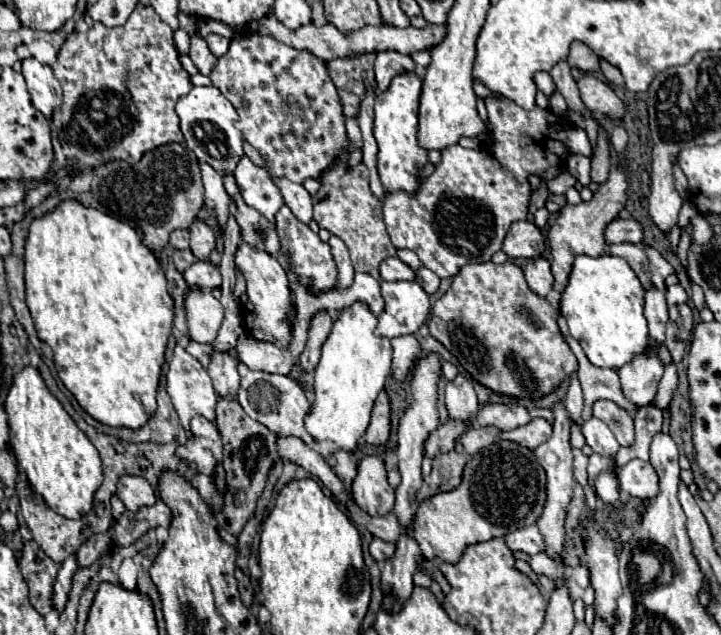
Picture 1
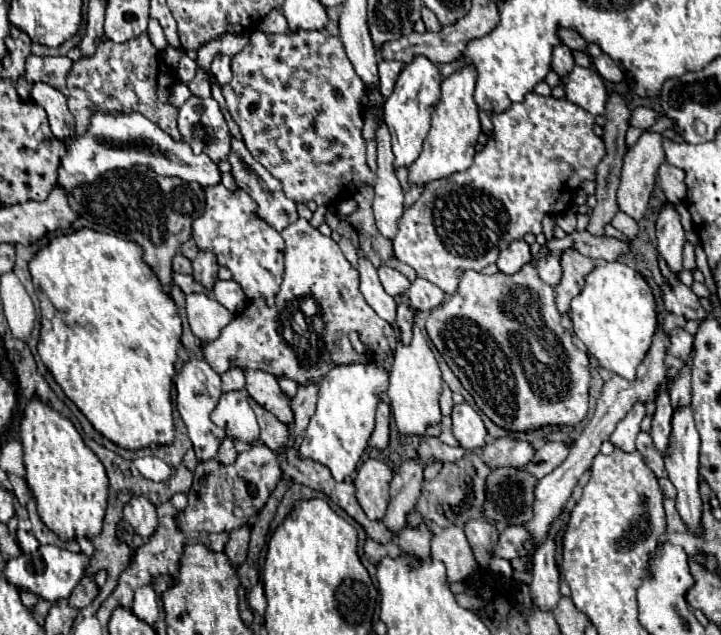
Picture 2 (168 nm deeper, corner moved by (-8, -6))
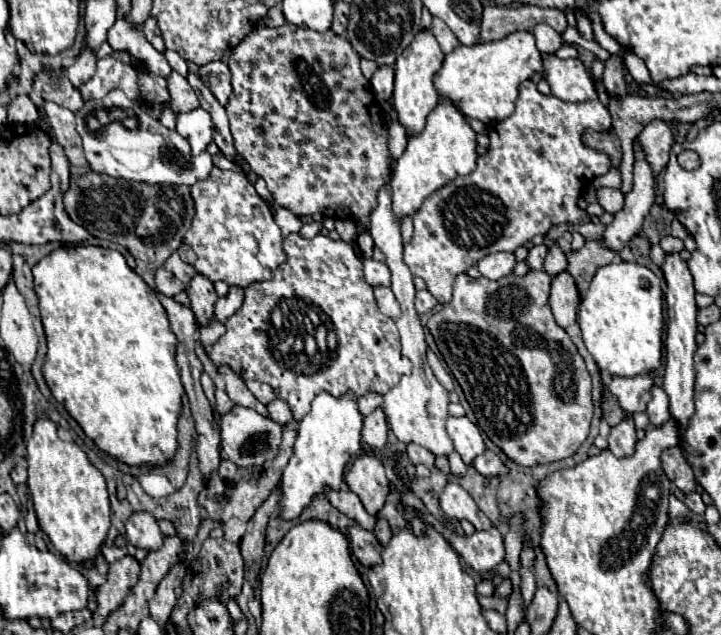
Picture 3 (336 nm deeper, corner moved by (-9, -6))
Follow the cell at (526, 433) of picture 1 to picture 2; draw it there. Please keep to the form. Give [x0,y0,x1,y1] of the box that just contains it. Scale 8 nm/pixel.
[482,436,534,468]

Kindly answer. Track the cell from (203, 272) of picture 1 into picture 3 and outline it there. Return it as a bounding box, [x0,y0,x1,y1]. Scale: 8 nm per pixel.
[155,268,185,296]

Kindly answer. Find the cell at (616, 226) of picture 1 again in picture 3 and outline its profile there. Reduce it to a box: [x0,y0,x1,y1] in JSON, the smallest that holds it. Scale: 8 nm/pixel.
[527,244,547,270]

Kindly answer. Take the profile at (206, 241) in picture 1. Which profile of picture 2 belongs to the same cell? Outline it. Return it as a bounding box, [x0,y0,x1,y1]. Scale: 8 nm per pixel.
[192,250,218,290]

